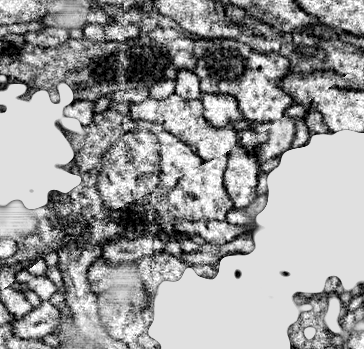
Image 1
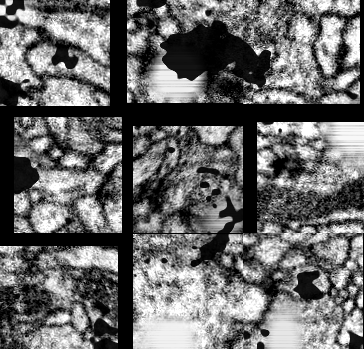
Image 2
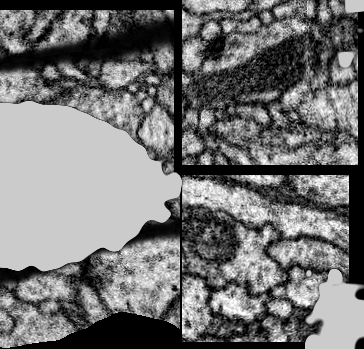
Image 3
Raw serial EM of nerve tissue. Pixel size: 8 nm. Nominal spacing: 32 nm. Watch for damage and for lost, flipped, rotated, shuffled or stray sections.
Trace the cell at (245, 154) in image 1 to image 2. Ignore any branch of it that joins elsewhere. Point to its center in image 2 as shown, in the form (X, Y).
(327, 46)

